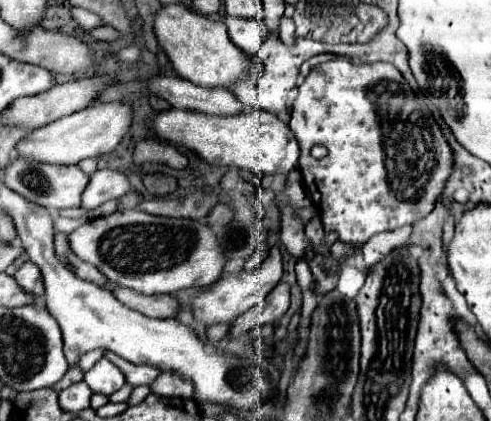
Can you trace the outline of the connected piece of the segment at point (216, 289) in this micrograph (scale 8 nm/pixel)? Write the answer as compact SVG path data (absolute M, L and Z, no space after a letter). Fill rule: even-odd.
M271 247L269 253L269 273L261 269L261 265L255 271L239 271L239 273L223 273L207 291L195 295L191 299L191 313L197 321L201 321L205 327L211 327L215 323L231 323L235 317L263 301L281 281L283 267L281 267L281 253L277 247Z

